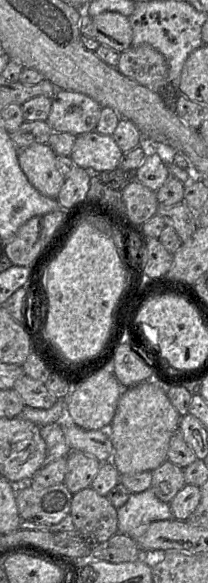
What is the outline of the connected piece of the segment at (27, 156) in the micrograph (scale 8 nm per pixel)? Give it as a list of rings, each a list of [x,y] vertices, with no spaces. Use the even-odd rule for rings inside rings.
[[[32,144],[18,149],[18,162],[29,183],[42,195],[55,199],[65,181],[65,177],[57,168],[56,156],[48,144]]]

